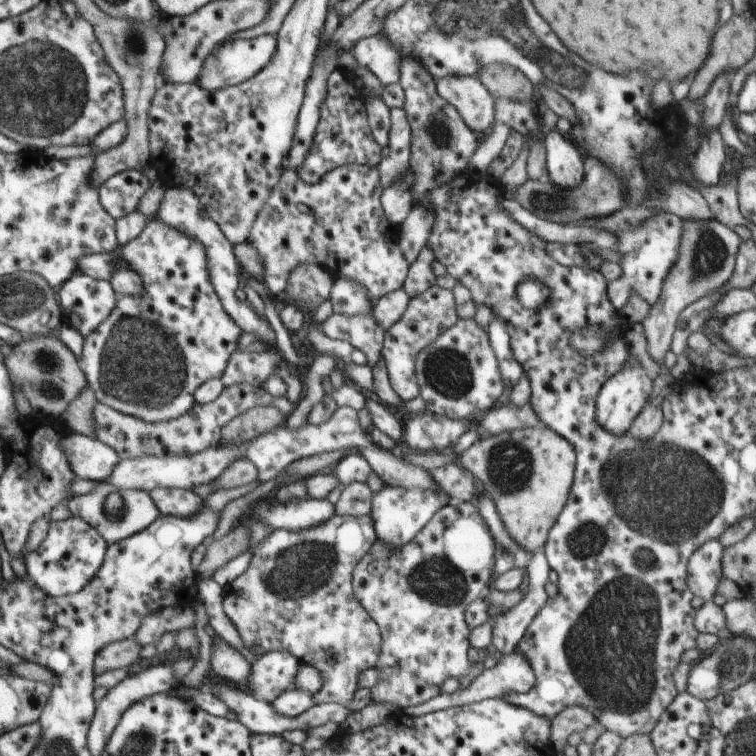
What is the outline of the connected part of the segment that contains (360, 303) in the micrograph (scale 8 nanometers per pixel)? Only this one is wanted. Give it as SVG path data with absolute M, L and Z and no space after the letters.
M346 278L334 280L329 300L334 314L357 316L372 312L366 288Z

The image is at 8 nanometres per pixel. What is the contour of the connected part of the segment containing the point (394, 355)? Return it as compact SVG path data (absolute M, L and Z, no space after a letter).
M434 285L423 294L410 299L402 318L385 332L382 358L386 361L390 385L403 403L420 395L414 368L418 352L426 348L430 342L434 342L434 338L438 338L450 326L454 326L454 322L457 322L457 311L453 294L448 289Z

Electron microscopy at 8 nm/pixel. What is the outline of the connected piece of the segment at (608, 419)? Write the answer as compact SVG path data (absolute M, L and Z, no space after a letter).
M635 366L620 370L609 380L606 380L596 396L596 421L604 430L614 436L629 433L634 418L640 414L642 408L649 402L653 390L655 376L649 374L644 368Z

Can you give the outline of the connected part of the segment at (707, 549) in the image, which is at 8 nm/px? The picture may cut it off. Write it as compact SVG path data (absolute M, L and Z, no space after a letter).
M716 539L700 546L687 565L686 584L693 596L710 601L717 594L722 578L722 550L724 546Z

